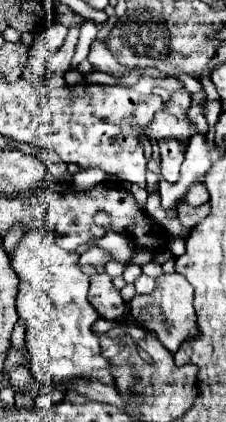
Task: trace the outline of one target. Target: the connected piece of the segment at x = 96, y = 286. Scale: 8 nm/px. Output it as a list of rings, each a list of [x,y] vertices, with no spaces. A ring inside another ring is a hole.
[[[106,273],[90,277],[88,299],[90,299],[90,303],[96,307],[96,311],[102,317],[106,317],[106,319],[114,319],[116,317],[118,291],[116,291],[116,287],[112,285],[112,279]]]

